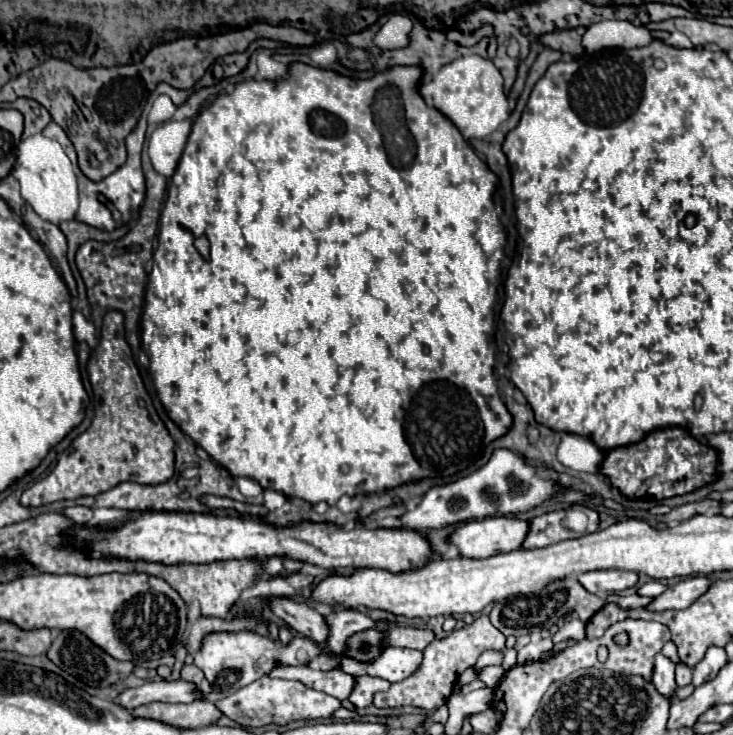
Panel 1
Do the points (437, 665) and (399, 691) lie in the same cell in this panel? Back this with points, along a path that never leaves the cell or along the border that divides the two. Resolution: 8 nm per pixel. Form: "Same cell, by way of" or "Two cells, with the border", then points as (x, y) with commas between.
Same cell, by way of (398, 689)

